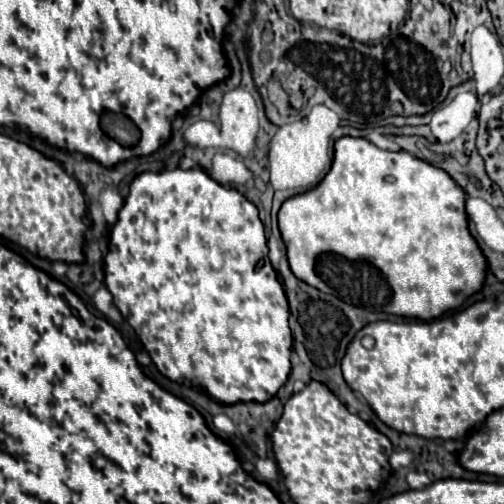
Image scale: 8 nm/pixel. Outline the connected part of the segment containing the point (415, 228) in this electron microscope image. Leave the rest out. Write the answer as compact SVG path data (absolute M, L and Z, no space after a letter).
M342 137L334 145L330 173L312 191L284 201L278 225L290 269L308 285L366 311L426 321L460 307L484 285L486 257L470 235L464 203L466 193L444 169L436 169L406 151L392 153L360 137Z

